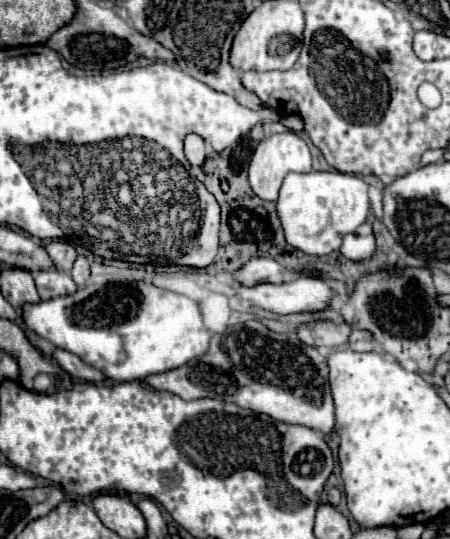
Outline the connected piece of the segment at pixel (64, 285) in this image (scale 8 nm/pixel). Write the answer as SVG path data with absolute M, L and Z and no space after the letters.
M47 269L47 271L39 271L33 275L37 291L41 295L43 301L47 299L55 299L55 297L63 297L63 295L71 295L75 293L75 283L71 279L71 275L67 273L57 273L55 269Z

